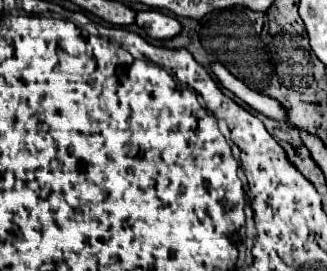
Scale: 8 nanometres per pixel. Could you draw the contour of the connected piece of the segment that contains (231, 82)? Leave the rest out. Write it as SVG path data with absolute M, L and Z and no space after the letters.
M213 63L211 65L211 71L215 73L215 77L219 79L219 83L229 89L231 93L235 93L243 103L247 103L253 111L257 113L263 113L267 115L269 119L275 119L275 121L281 121L281 123L287 123L287 109L273 97L265 95L265 93L259 93L255 89L249 89L241 79L233 77L221 63Z

